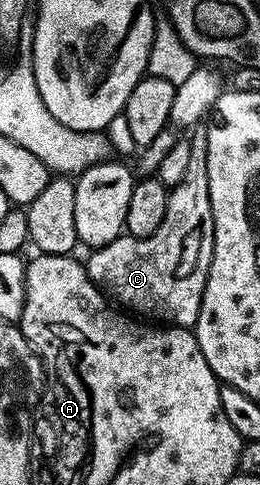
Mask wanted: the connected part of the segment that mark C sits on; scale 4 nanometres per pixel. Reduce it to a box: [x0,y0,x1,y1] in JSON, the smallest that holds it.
[87,129,213,328]

